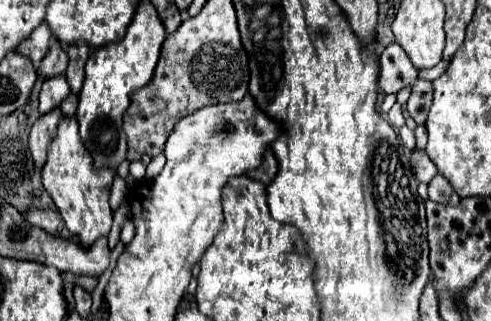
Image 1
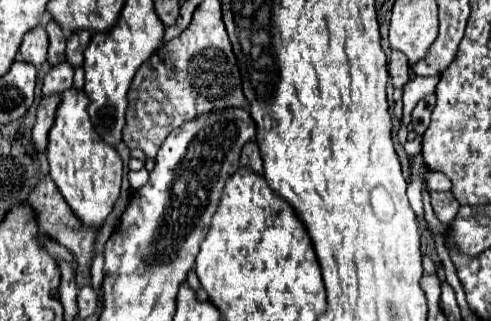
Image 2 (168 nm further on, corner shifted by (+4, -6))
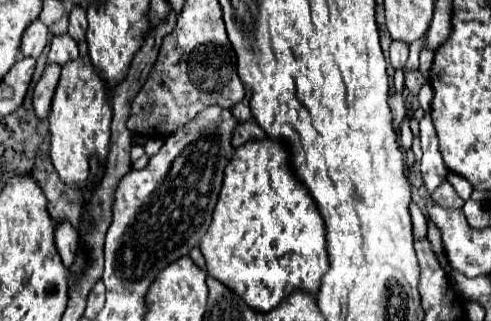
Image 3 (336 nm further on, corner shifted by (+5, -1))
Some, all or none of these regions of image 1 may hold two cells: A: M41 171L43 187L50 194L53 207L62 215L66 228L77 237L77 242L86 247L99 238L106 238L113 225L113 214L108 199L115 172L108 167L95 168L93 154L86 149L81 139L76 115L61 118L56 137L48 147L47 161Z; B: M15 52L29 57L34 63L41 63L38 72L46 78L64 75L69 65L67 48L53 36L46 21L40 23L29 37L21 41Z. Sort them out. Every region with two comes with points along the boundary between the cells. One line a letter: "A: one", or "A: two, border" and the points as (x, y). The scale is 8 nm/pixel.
A: one
B: two, border (53, 36), (48, 43), (48, 49), (41, 62)

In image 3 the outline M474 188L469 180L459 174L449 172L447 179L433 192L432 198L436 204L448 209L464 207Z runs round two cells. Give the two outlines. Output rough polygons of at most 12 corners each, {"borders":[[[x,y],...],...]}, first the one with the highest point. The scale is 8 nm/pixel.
{"borders":[[[450,171],[447,181],[462,200],[470,198],[474,188],[469,180]],[[447,179],[433,192],[436,204],[448,209],[465,204]]]}

